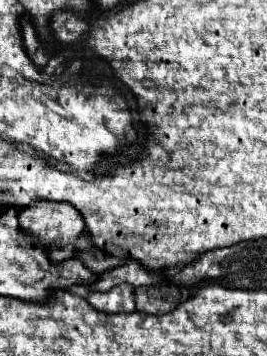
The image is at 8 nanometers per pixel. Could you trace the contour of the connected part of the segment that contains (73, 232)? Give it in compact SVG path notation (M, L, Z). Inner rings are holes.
M34 199L30 205L22 207L18 211L18 219L20 225L26 231L36 233L36 237L40 239L40 243L44 243L44 247L48 247L52 259L68 259L74 255L76 249L76 241L84 231L84 219L82 215L70 205L70 203L62 203L62 201L46 201L46 199Z

